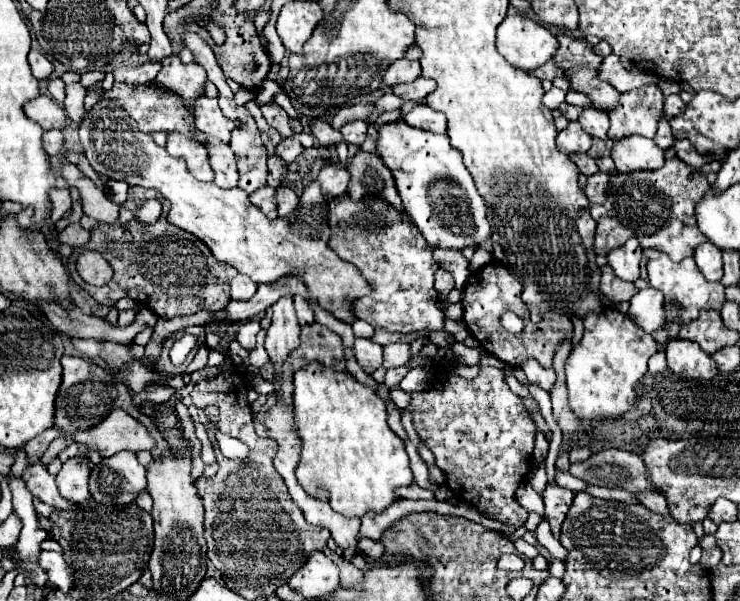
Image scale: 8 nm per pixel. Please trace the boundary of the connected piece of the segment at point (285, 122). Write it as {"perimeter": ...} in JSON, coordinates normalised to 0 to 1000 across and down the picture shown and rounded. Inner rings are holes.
{"perimeter":[[[369,168],[358,171],[358,175],[350,175],[350,181],[353,181],[358,201],[369,215],[374,215],[380,221],[380,228],[396,228],[396,218],[391,211],[391,191],[374,171],[369,171]]]}

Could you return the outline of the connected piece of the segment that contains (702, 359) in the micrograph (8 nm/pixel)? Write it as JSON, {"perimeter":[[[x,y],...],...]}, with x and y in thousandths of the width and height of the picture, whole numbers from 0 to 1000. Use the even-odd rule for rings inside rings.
{"perimeter":[[[901,564],[899,574],[904,614],[926,631],[961,631],[969,624],[969,607],[961,591],[953,591],[942,571],[926,564]]]}

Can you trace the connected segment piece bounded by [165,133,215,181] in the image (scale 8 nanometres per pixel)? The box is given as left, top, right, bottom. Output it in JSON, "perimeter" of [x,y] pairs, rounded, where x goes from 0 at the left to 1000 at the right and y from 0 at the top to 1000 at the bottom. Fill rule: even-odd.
{"perimeter":[[[231,221],[226,225],[226,245],[223,245],[231,261],[239,261],[239,265],[247,265],[255,278],[255,285],[272,298],[272,301],[288,301],[291,288],[282,275],[282,258],[280,258],[280,248],[266,238],[264,231],[258,228],[250,228],[245,221]]]}

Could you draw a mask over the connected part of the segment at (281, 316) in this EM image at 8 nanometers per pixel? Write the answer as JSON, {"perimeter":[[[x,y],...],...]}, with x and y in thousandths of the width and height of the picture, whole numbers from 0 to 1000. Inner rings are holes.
{"perimeter":[[[380,494],[366,514],[369,514],[369,537],[361,547],[358,581],[372,611],[372,627],[377,627],[382,617],[385,597],[407,571],[407,564],[404,564],[407,541],[401,534],[393,494]]]}

